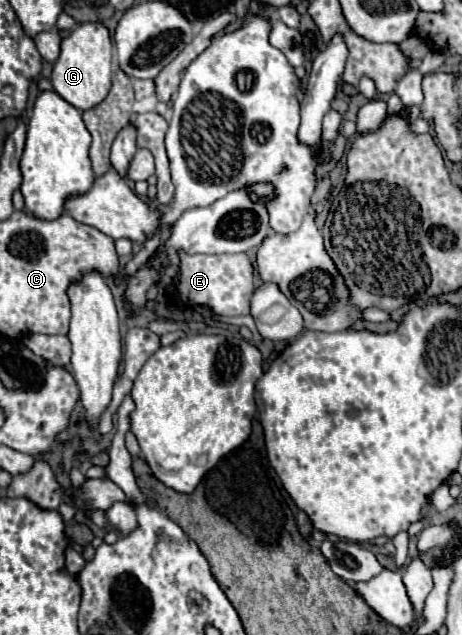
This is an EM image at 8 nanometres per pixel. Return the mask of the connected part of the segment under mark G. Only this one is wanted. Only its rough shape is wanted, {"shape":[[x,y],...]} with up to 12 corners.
{"shape":[[103,23],[61,43],[51,83],[79,111],[103,103],[113,43]]}

